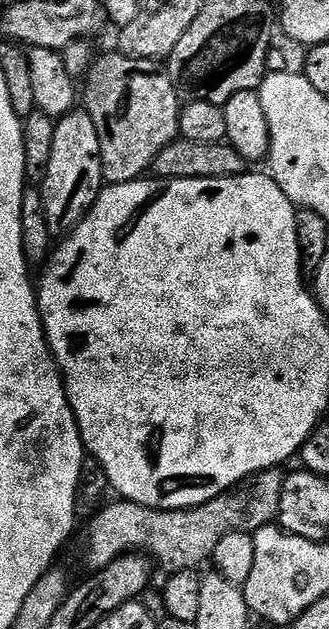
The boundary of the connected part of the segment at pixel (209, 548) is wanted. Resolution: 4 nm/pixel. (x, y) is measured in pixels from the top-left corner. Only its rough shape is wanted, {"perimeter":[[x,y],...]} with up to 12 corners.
{"perimeter":[[268,468],[198,508],[130,500],[88,521],[100,570],[144,554],[170,573],[212,561],[219,538],[276,521],[285,478]]}

